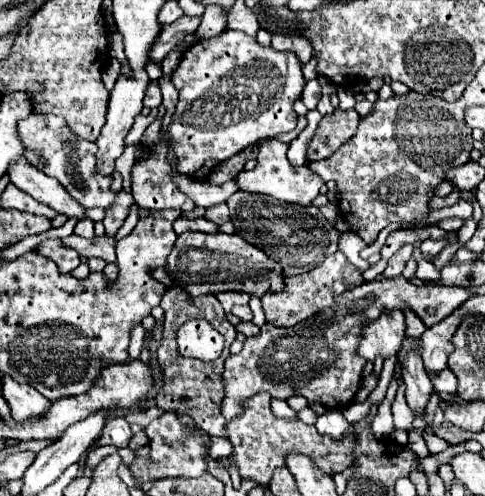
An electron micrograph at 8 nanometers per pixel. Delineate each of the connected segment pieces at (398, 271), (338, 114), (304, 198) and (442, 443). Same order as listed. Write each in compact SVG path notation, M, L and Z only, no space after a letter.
M412 245L400 247L400 249L388 259L388 267L384 269L384 275L388 275L390 279L392 279L392 277L400 277L400 275L402 275L402 269L404 269L404 263L410 259L410 255L412 255Z
M334 109L332 115L322 117L310 147L306 151L306 161L320 161L330 157L338 147L342 147L358 129L360 117L354 109L342 111L342 109Z
M270 139L266 143L260 145L258 151L258 165L252 171L242 171L234 177L234 181L238 183L240 191L254 191L254 193L262 193L262 195L272 195L276 199L282 199L286 203L298 203L298 205L310 205L312 199L318 195L320 187L322 187L322 179L318 175L314 175L310 171L308 165L302 167L292 167L286 159L286 151L288 151L288 143Z
M423 432L423 436L425 438L425 441L427 442L427 447L431 454L440 453L447 449L449 446L449 444L445 440L439 438L436 435L428 435L426 432Z

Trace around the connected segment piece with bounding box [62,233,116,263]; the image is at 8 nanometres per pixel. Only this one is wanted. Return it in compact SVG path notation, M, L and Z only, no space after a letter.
M106 233L98 239L78 239L76 235L70 235L66 239L62 239L64 247L72 247L74 251L78 251L84 257L100 257L106 263L116 263L116 239L108 237Z

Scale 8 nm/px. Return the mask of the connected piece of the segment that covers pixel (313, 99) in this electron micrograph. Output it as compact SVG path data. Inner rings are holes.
M308 81L304 91L302 91L302 101L308 109L316 109L318 101L320 101L320 85L316 85L316 81Z

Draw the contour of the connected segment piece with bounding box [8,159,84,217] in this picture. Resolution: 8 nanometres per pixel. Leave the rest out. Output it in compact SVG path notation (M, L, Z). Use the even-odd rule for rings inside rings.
M18 159L16 163L10 163L8 167L8 177L10 181L32 195L40 203L48 203L52 209L68 215L68 217L84 217L84 207L78 205L66 191L64 187L38 171L34 165L30 165L26 159Z

